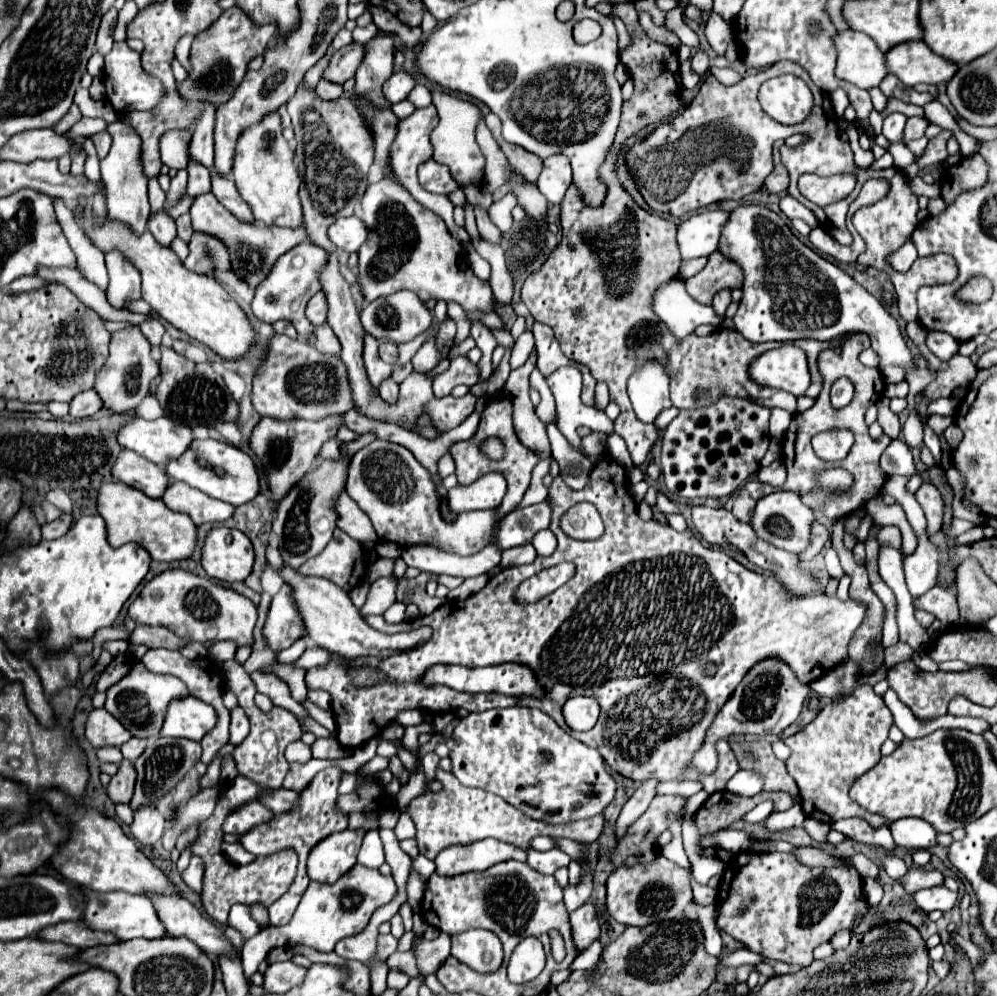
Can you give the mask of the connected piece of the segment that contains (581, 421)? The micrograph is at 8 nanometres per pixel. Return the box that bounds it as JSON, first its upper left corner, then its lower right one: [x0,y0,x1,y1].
[547,366,613,448]

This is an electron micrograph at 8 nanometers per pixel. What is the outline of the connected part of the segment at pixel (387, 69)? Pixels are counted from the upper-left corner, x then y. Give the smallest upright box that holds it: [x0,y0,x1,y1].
[355,34,395,108]

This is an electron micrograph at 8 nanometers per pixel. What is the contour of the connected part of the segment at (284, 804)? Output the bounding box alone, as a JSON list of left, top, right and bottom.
[259,788,299,814]

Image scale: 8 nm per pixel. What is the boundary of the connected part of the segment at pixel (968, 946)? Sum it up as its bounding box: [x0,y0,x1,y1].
[951,932,981,964]

